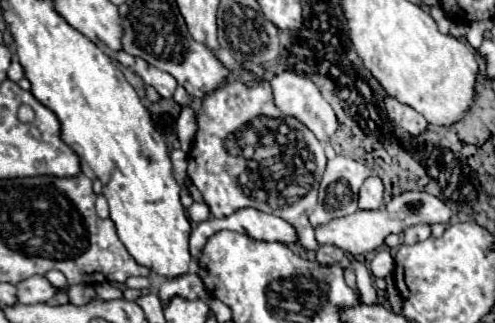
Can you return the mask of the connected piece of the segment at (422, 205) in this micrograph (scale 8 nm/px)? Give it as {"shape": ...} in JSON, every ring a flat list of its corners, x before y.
{"shape":[[410,191,410,193,402,193,398,197,392,197,390,205,384,209,376,209,376,211,356,211,352,215,346,217,338,217,332,219,330,223,318,225,316,227,316,241,320,245,336,245,342,251,348,251,352,255,360,255,360,253,368,253,378,249,384,243,384,237,390,233,402,233,406,227,416,225,416,223,448,223,452,217,452,211,434,195,426,193,426,191]]}

